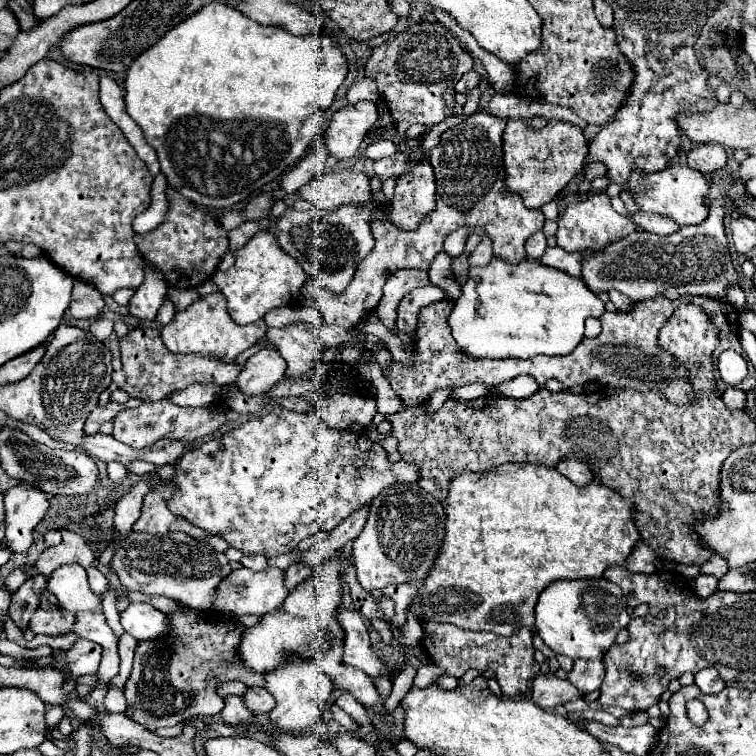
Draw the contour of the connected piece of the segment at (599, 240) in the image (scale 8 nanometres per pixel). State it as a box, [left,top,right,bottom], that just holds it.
[557,192,635,251]

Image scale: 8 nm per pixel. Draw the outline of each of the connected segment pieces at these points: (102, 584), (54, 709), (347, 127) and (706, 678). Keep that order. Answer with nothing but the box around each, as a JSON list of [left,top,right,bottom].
[[87,567,109,599],[46,703,64,729],[325,101,379,159],[695,669,725,693]]

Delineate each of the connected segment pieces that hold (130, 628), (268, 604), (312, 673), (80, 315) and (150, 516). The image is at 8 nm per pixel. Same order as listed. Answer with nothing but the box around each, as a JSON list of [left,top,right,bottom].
[[121,603,169,641],[215,567,289,617],[265,659,333,735],[69,281,105,319],[133,483,211,539]]

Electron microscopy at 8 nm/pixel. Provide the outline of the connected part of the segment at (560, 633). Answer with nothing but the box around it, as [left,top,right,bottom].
[535,577,627,659]

